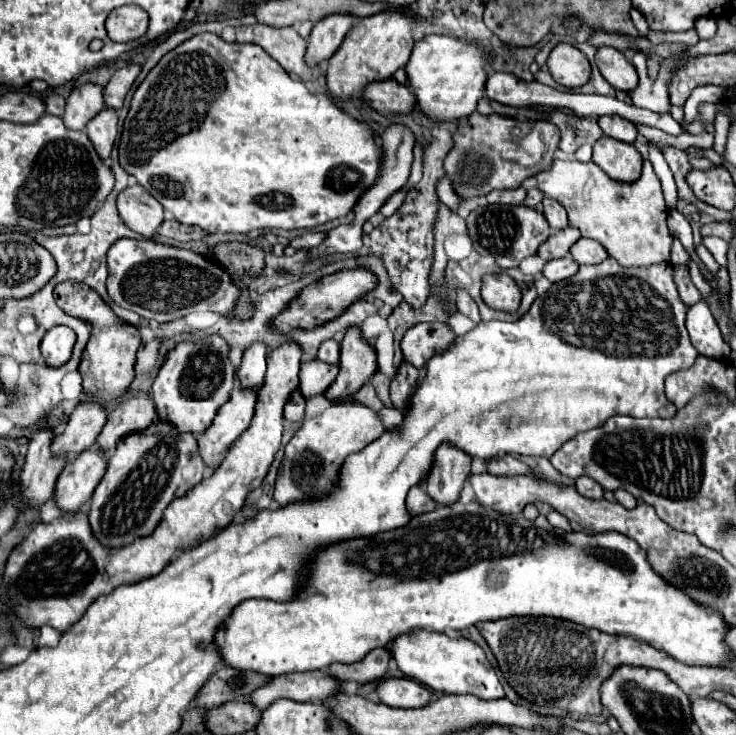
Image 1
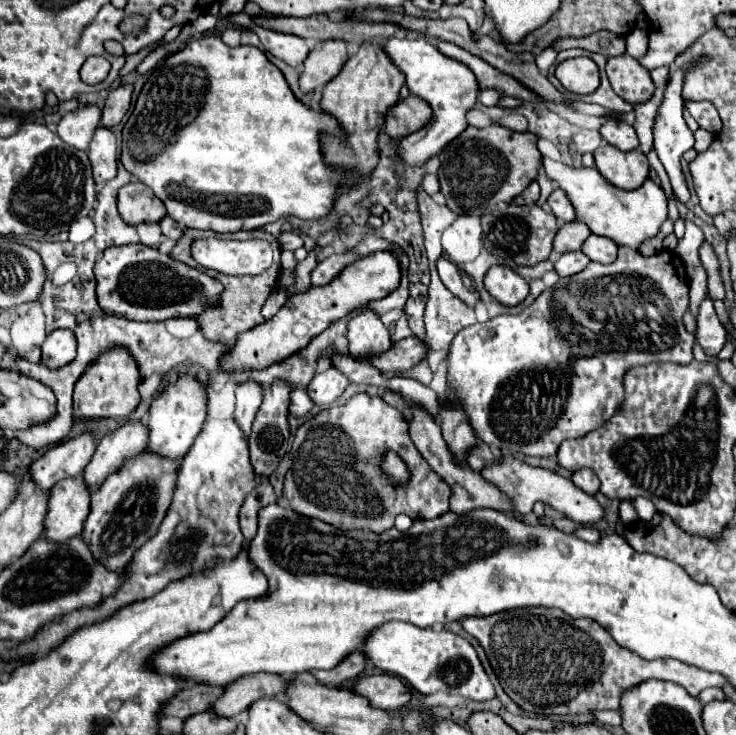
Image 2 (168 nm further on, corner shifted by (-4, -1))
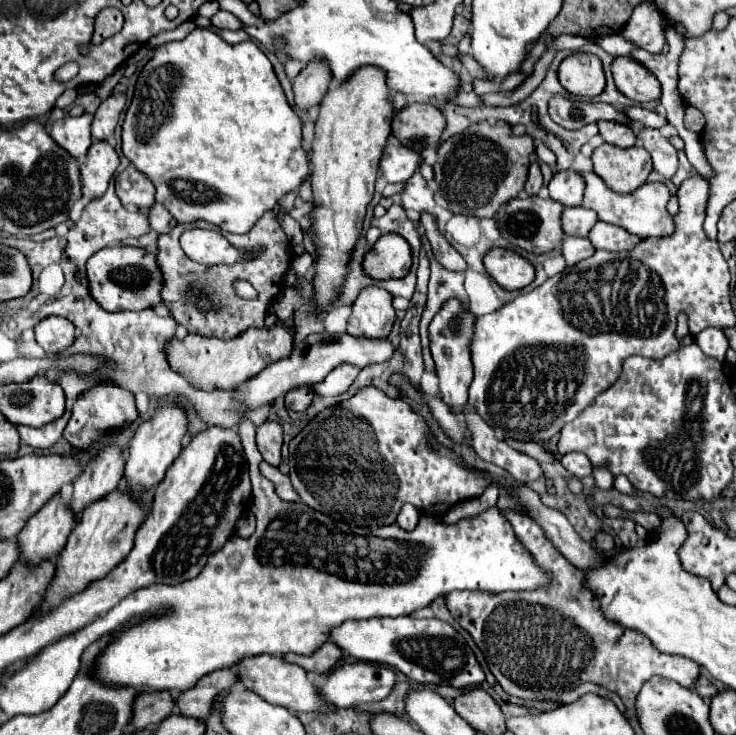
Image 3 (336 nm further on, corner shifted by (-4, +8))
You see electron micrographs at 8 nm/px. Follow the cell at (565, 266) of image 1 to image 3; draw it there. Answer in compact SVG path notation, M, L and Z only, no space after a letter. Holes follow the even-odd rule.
M565 237L563 239L563 257L567 265L575 265L595 253L595 247L587 237Z

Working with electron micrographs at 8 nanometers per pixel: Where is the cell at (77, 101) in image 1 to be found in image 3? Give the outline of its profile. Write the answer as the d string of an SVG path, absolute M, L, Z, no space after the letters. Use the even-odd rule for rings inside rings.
M67 115L63 121L57 121L51 125L49 135L71 157L83 159L87 155L87 149L91 147L91 129L89 127L91 127L91 115L81 115L81 117Z

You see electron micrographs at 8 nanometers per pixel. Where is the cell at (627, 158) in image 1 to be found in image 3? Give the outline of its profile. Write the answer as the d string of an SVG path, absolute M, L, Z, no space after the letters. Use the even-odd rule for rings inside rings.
M607 143L593 151L593 163L595 173L615 193L633 193L647 181L653 169L651 155L643 147L621 149Z

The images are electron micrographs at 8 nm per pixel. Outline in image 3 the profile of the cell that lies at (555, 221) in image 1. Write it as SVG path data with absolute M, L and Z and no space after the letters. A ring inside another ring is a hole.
M565 169L553 175L549 181L549 193L551 199L563 203L565 207L577 207L583 201L583 189L585 181L583 175L575 169Z

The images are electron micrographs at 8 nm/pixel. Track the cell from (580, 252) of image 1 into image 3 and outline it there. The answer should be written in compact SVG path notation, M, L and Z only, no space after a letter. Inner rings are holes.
M597 221L587 237L595 249L605 251L631 251L641 241L639 237L627 233L623 227L609 225L603 221Z

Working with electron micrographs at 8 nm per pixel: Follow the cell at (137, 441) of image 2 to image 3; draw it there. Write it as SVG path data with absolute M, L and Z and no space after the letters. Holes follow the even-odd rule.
M115 443L105 445L95 459L89 461L85 471L75 479L73 499L69 509L79 519L79 515L95 501L107 497L117 489L123 477L123 453Z

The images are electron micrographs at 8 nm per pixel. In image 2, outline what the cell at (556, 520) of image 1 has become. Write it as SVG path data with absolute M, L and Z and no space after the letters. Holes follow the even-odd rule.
M579 526L579 528L575 528L575 532L573 532L577 538L581 538L581 540L585 540L585 542L595 542L595 540L599 540L599 530L595 530L595 528L591 528L591 526Z

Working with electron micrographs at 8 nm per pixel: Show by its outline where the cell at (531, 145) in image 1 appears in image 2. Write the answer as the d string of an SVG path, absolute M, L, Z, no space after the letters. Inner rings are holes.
M499 124L487 128L469 126L439 154L441 168L437 176L447 206L455 214L479 216L485 208L497 202L511 202L539 174L543 156L537 150L537 140L539 138L531 132L513 132Z

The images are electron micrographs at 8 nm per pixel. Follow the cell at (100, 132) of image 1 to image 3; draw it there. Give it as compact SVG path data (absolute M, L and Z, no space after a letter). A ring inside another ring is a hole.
M95 143L89 147L85 161L79 165L81 193L87 199L99 199L119 167L119 157L109 143Z

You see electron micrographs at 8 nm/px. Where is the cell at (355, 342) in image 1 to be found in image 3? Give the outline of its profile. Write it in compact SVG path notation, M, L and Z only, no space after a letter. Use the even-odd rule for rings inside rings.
M369 285L361 289L353 303L353 313L347 321L347 333L373 339L387 337L395 323L395 309L391 299L391 293L381 287Z

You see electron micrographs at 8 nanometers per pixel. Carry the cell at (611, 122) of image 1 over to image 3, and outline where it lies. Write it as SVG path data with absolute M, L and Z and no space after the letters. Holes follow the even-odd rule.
M599 121L599 135L605 143L611 143L615 147L633 147L635 145L635 133L629 127L623 127L623 123L611 123L611 121Z

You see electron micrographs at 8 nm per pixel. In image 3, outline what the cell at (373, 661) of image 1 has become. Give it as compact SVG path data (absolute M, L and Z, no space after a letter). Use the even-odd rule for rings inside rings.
M327 641L327 643L323 643L315 653L311 653L311 655L295 655L295 653L287 653L287 655L283 655L283 659L285 661L289 661L289 663L295 663L295 665L299 665L299 667L303 667L305 671L309 671L309 673L327 673L327 671L331 671L337 663L339 663L339 659L341 659L341 649L335 645L335 643L331 643L331 641Z

